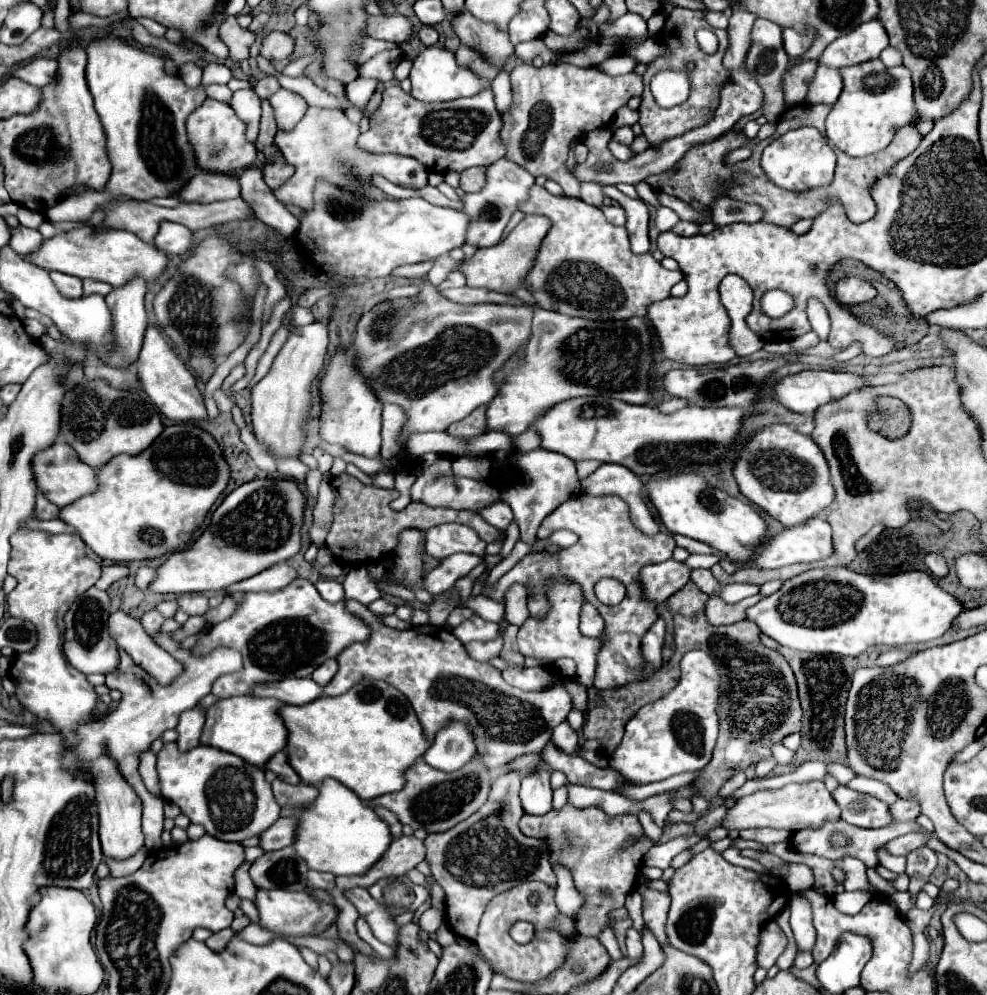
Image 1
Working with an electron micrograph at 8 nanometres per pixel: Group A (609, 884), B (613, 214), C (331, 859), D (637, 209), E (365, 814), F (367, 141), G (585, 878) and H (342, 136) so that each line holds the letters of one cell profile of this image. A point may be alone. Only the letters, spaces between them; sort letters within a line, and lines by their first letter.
A G
B
C E
D
F
H

